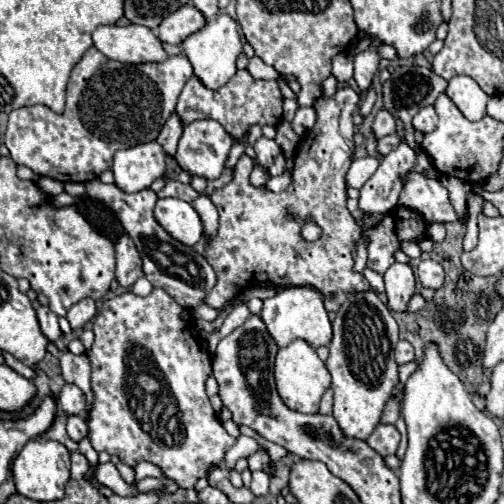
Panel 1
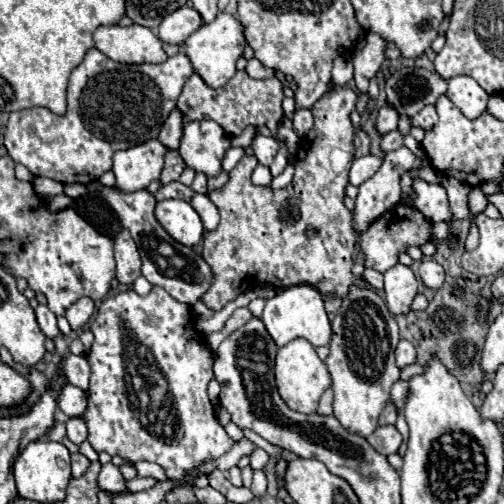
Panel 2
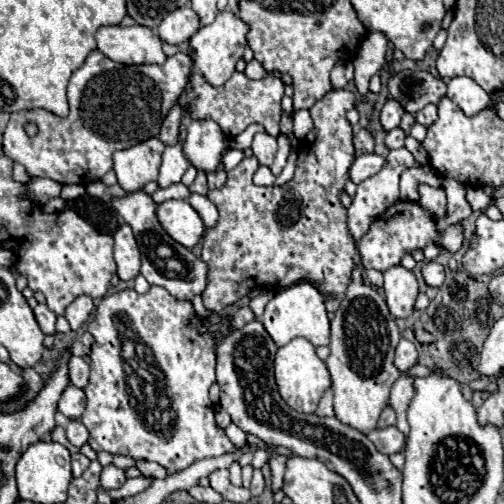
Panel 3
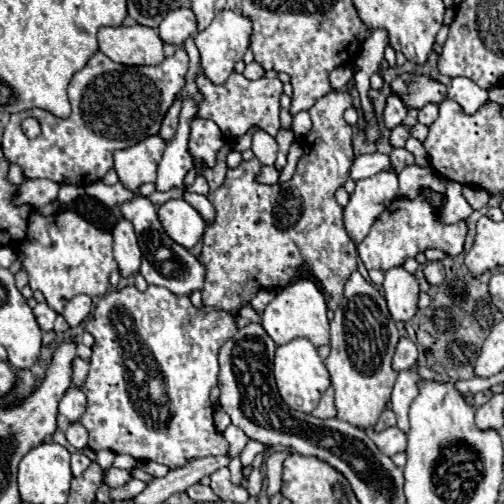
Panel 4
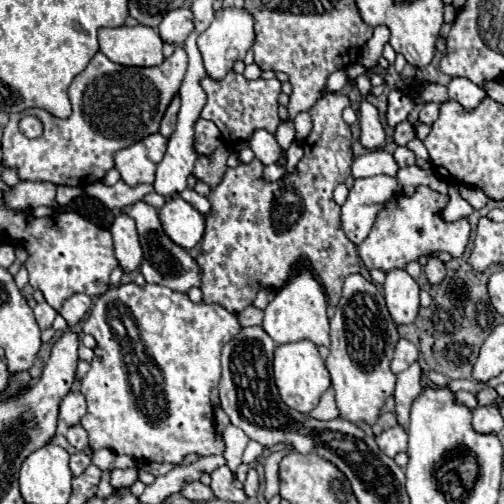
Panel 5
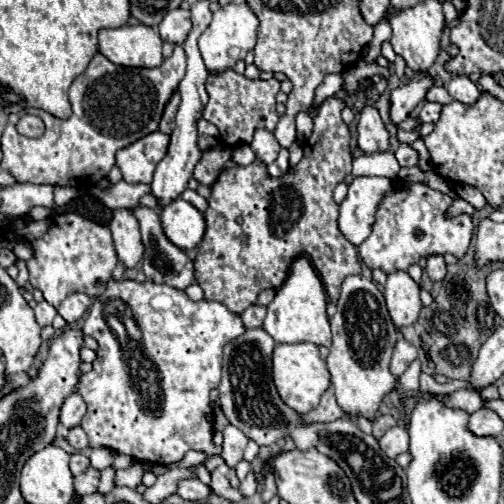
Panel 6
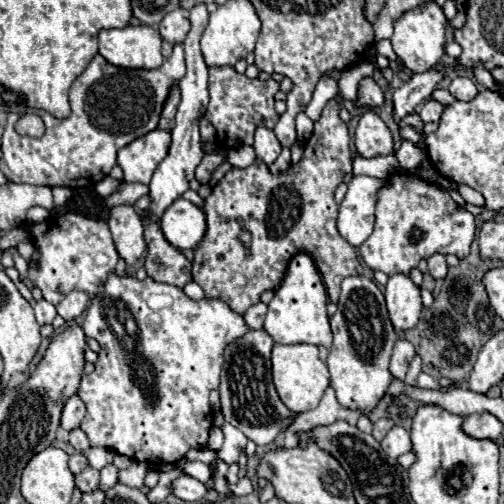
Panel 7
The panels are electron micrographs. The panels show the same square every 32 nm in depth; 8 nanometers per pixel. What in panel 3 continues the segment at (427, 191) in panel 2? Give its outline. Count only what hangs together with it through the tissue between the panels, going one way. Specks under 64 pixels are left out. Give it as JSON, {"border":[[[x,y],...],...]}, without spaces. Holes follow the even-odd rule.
{"border":[[[418,184],[418,204],[434,218],[440,220],[446,216],[446,194],[444,188],[434,188],[428,184]]]}

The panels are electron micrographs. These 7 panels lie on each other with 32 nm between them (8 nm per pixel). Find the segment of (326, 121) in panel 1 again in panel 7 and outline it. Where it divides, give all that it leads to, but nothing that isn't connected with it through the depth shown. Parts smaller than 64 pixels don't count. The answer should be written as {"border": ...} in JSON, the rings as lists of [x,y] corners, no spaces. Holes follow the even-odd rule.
{"border":[[[330,100],[322,116],[314,122],[314,134],[304,146],[304,158],[290,166],[286,172],[274,176],[268,166],[256,158],[248,168],[232,168],[224,174],[224,178],[212,188],[212,194],[206,200],[204,214],[208,230],[202,242],[196,248],[196,256],[192,262],[194,282],[200,284],[206,298],[218,298],[232,306],[234,312],[246,312],[252,304],[260,302],[260,294],[264,290],[276,290],[286,274],[288,262],[302,250],[314,260],[318,272],[324,276],[324,286],[330,296],[330,302],[338,302],[340,284],[346,276],[362,274],[362,264],[358,260],[356,248],[348,244],[338,228],[338,204],[334,200],[334,190],[342,182],[342,178],[352,170],[352,152],[350,152],[350,134],[346,124],[340,120],[340,104],[338,100]]]}

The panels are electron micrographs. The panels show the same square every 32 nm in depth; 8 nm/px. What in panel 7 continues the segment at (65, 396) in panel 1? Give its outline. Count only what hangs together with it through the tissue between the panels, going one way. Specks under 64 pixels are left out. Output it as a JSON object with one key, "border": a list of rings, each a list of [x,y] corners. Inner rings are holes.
{"border":[[[78,394],[70,396],[70,398],[66,400],[64,408],[62,408],[62,428],[64,428],[64,430],[74,430],[74,428],[78,428],[80,422],[82,422],[82,418],[84,418],[84,414],[86,414],[86,406],[84,406],[84,402],[80,400],[80,396],[78,396]]]}

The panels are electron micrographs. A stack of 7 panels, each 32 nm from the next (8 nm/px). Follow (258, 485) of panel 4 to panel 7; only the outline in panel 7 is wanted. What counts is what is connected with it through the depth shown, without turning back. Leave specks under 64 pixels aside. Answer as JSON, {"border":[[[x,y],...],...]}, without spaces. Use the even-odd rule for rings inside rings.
{"border":[[[246,476],[246,478],[242,478],[240,482],[236,485],[228,484],[228,488],[231,492],[238,494],[238,496],[246,496],[246,494],[250,494],[250,492],[254,492],[254,484],[252,484],[252,480]]]}

